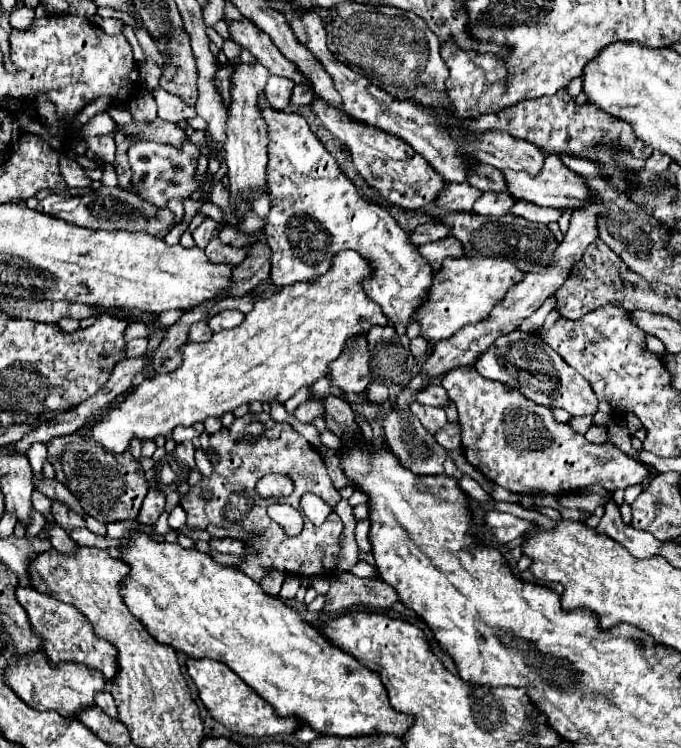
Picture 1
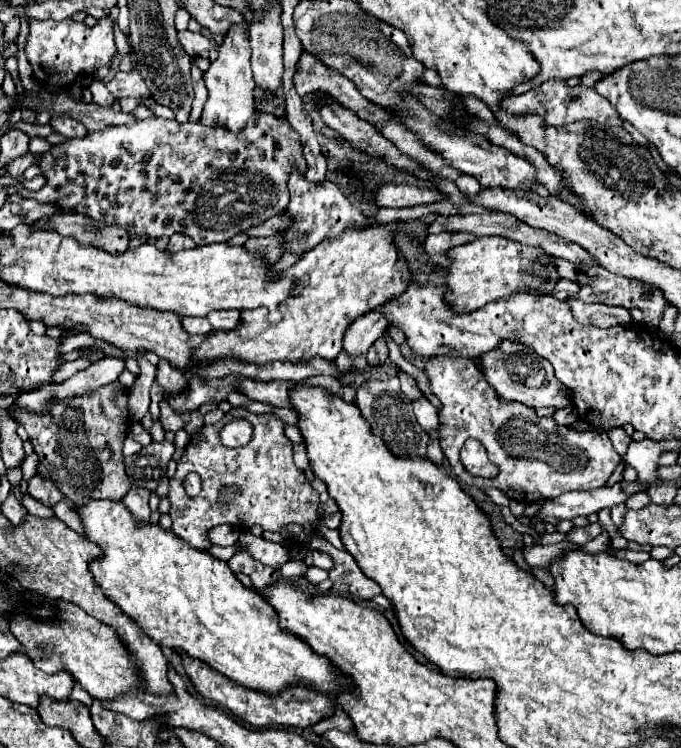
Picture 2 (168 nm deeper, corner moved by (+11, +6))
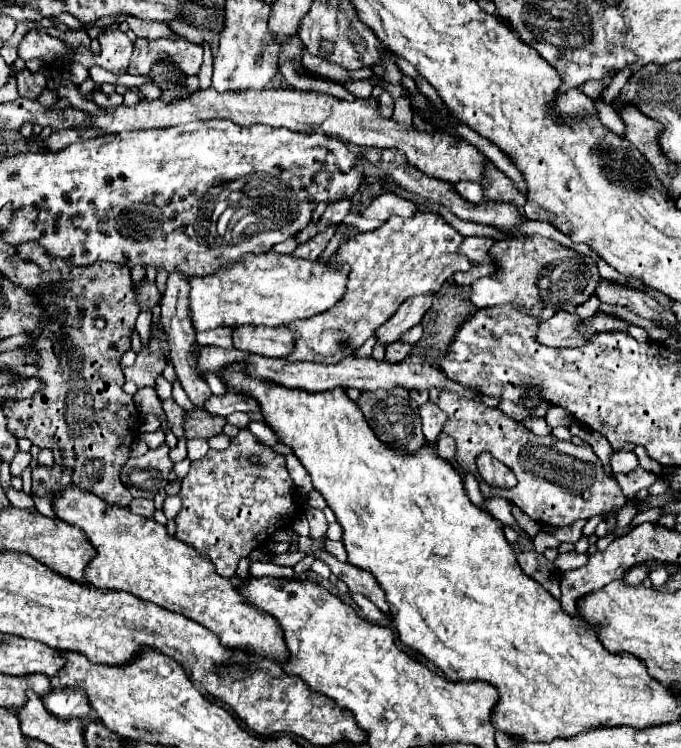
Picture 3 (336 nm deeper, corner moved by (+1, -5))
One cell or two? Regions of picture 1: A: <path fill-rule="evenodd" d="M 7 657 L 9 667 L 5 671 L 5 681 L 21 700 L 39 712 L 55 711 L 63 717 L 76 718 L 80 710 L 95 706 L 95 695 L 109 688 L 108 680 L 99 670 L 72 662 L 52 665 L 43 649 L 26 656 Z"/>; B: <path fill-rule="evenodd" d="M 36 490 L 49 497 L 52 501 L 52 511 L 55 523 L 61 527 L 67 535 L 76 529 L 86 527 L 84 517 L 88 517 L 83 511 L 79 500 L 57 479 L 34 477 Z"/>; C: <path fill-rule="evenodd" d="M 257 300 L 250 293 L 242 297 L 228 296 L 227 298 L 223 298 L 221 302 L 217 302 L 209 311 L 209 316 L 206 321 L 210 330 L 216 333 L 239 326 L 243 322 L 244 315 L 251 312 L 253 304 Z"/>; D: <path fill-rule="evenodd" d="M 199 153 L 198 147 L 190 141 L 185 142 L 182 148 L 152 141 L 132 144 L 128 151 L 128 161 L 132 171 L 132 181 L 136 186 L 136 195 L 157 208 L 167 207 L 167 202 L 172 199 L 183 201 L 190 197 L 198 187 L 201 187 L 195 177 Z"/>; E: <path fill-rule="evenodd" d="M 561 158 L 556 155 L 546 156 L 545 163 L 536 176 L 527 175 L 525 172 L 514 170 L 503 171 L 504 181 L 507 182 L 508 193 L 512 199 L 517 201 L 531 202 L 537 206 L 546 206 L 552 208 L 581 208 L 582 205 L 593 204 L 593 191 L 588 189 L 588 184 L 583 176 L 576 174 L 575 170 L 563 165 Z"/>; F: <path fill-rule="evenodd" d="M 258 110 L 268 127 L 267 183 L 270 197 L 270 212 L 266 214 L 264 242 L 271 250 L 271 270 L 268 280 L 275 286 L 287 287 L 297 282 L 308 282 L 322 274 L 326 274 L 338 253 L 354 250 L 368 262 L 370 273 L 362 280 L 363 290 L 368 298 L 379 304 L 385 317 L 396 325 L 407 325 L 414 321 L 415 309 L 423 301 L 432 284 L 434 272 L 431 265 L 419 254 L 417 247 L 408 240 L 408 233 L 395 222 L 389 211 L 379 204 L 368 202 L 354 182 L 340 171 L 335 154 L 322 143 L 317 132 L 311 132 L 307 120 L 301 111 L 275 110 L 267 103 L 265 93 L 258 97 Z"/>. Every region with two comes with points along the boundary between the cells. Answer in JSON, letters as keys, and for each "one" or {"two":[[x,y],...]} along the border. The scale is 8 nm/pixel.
{"A":"one","B":{"two":[[52,501],[57,500],[65,503],[83,517]]},"C":{"two":[[244,314],[234,308],[221,309],[207,322]]},"D":"one","E":"one","F":"one"}

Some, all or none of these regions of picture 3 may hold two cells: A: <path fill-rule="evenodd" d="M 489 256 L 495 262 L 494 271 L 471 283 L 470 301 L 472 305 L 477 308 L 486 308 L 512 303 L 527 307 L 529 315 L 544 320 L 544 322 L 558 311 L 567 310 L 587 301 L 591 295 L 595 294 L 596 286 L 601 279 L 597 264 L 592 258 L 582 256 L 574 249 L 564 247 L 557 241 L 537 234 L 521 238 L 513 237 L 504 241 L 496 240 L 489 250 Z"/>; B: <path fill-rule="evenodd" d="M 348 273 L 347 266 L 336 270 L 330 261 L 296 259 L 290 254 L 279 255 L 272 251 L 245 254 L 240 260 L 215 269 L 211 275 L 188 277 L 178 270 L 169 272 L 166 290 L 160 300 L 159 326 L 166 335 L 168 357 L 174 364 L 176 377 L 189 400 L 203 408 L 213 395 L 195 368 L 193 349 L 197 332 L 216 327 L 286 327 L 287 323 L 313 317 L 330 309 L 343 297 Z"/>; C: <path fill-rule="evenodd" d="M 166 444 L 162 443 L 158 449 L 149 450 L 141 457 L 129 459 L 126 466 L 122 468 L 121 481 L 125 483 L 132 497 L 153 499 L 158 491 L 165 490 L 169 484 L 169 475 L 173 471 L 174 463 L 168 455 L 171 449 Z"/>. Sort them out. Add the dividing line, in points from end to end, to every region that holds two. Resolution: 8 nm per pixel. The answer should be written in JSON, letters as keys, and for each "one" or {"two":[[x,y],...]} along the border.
{"A":"one","B":{"two":[[188,277],[190,288],[186,296],[186,309],[189,312],[190,324],[196,332]]},"C":"one"}

